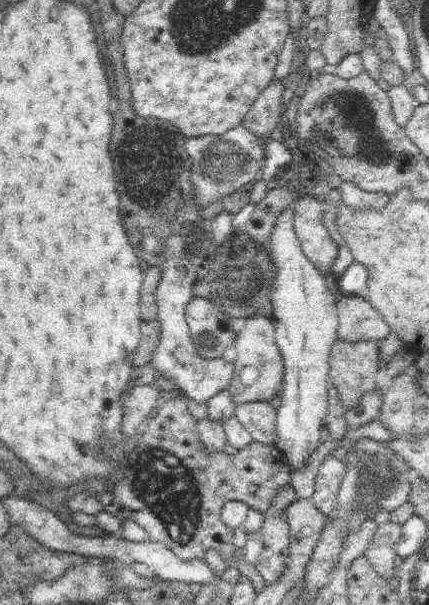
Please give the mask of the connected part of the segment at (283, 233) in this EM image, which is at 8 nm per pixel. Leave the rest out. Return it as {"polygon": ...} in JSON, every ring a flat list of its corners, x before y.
{"polygon":[[287,206,277,216,269,238,269,256,275,266,275,282,271,290,275,344,283,358,283,388,279,390,281,404,277,408,275,432,277,452,285,458,285,470,297,472,319,446,321,426,327,416,327,384,329,384,329,354,337,340,337,300,325,286,325,274,319,272,303,254,293,230,293,206]]}

